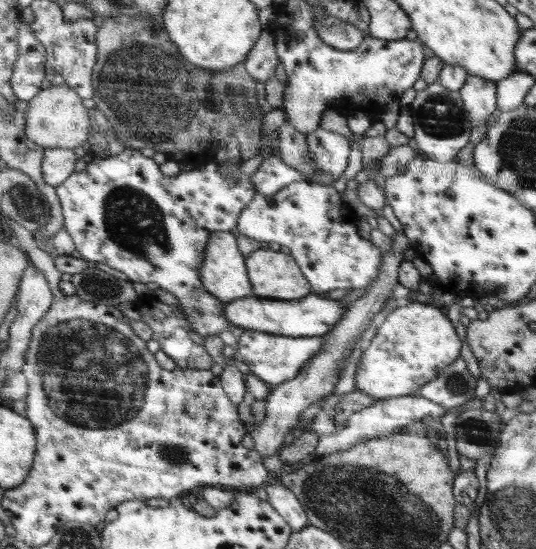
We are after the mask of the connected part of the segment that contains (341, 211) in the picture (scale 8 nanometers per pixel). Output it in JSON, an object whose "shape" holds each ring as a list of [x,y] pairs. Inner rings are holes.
{"shape":[[[299,181],[288,184],[275,194],[261,194],[254,196],[252,202],[241,212],[236,230],[259,240],[260,242],[277,242],[280,246],[287,246],[291,254],[299,263],[299,268],[310,280],[315,293],[325,293],[336,288],[363,288],[370,282],[378,279],[378,270],[381,267],[382,251],[372,242],[365,242],[353,218],[353,212],[341,202],[335,187],[309,181]]]}

